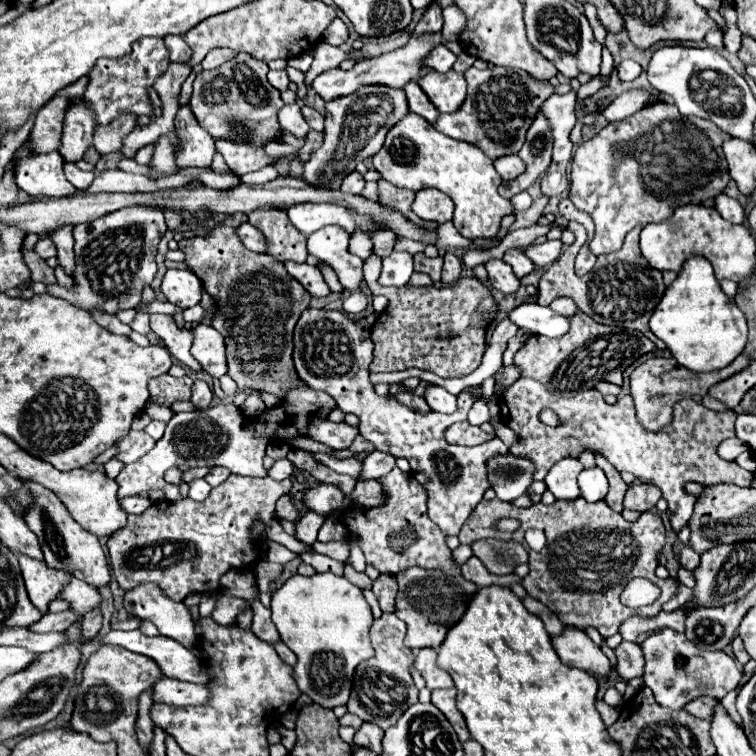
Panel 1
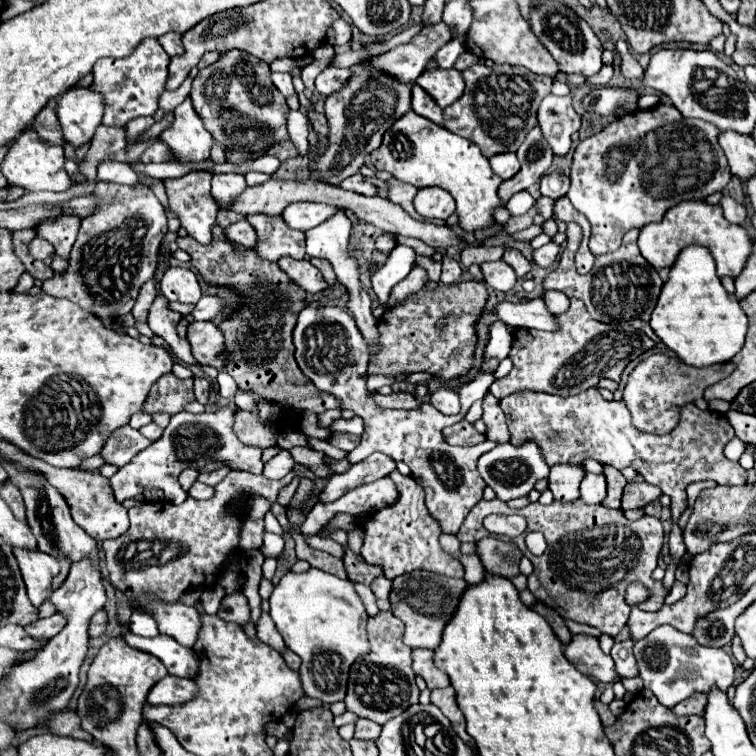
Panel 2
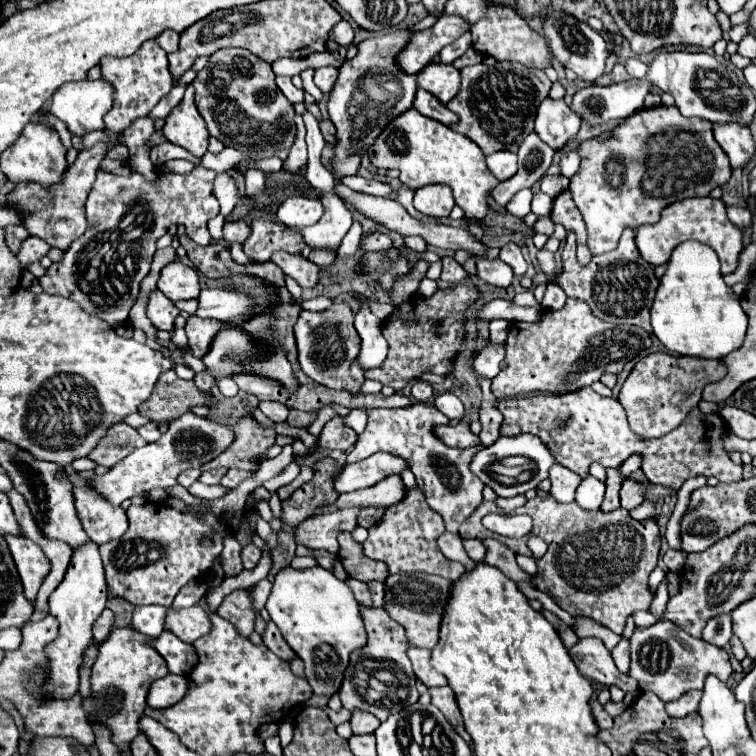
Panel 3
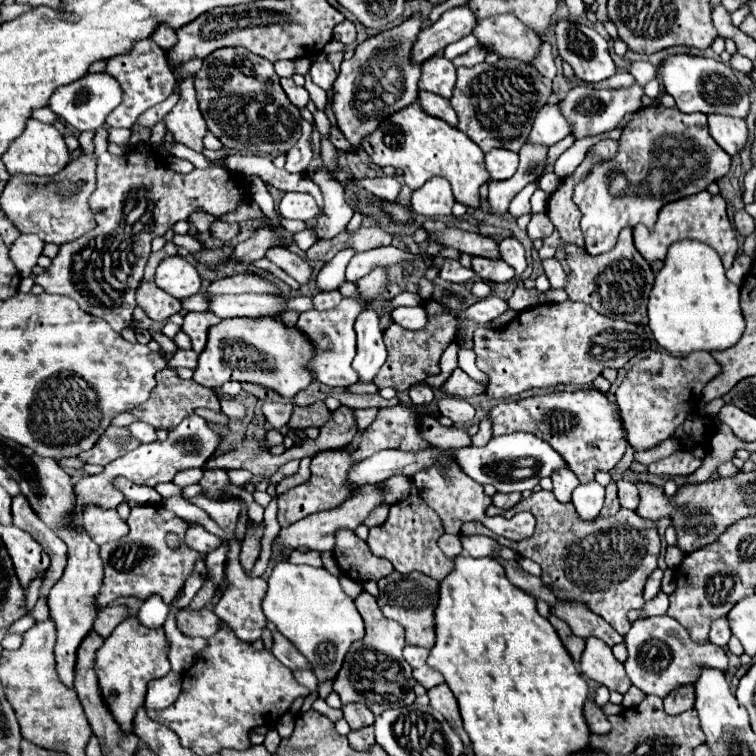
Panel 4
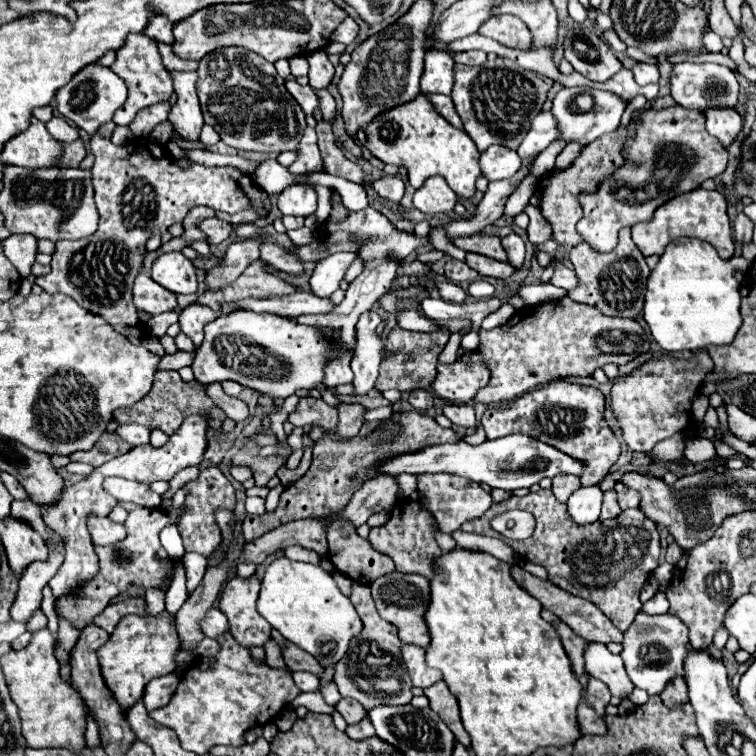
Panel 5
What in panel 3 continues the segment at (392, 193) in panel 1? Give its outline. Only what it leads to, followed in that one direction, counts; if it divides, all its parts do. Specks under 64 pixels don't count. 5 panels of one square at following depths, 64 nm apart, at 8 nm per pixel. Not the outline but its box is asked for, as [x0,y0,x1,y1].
[396,186,418,218]

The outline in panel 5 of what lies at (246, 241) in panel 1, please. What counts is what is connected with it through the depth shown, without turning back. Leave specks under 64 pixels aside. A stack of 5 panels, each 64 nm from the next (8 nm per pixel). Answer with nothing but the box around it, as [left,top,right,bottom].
[200,218,234,246]

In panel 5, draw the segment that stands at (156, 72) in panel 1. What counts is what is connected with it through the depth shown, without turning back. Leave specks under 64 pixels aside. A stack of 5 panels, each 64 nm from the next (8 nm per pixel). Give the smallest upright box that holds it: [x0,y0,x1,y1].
[112,34,174,126]

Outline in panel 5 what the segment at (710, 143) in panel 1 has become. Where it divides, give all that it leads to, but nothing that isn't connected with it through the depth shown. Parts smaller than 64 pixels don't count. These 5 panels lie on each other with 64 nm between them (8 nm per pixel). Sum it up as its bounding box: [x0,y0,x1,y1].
[578,106,728,252]

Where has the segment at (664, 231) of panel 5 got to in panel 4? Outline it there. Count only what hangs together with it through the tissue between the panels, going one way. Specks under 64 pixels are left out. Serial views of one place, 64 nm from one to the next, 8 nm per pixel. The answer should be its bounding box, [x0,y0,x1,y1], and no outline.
[634,192,738,270]

